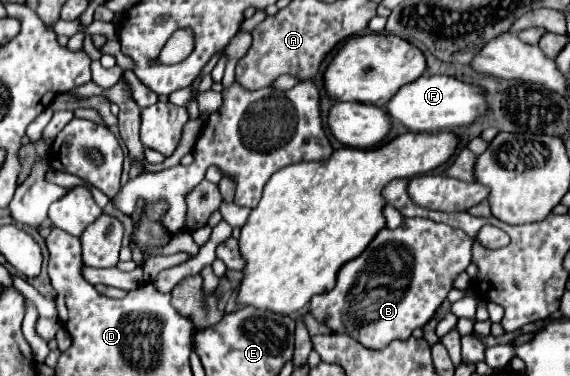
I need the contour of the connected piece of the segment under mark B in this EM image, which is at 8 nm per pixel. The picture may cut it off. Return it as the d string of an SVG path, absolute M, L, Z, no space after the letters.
M404 219L398 229L382 229L360 257L352 259L352 263L346 263L338 273L336 287L328 293L314 295L308 311L334 331L342 331L344 325L346 333L364 347L384 349L394 339L408 339L414 329L424 327L430 321L450 293L454 277L470 265L470 259L472 239L464 231L428 219Z

